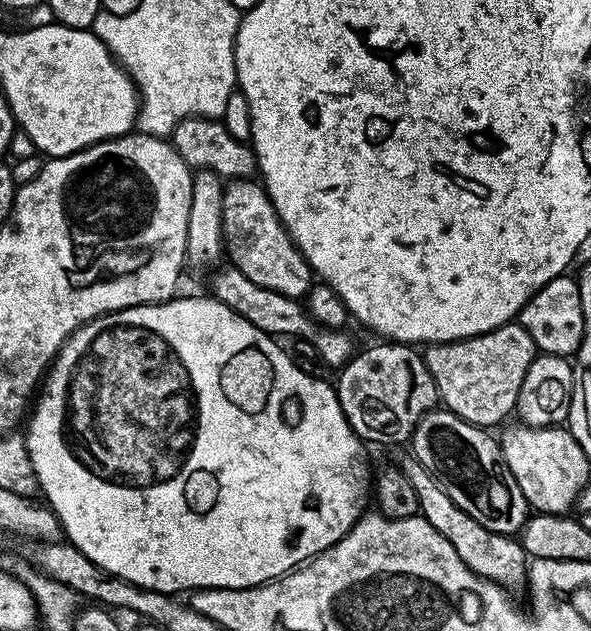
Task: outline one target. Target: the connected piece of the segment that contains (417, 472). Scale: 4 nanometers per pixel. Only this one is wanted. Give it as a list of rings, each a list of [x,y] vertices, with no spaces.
[[[413,454],[400,457],[399,460],[396,460],[396,464],[406,475],[416,494],[420,515],[437,532],[444,534],[444,538],[448,538],[448,542],[452,542],[456,554],[460,554],[460,560],[468,566],[468,570],[472,570],[480,578],[491,580],[492,583],[499,584],[507,590],[518,588],[521,584],[523,587],[527,583],[528,557],[526,551],[522,549],[521,539],[496,534],[492,530],[480,526],[480,522],[476,522],[476,518],[472,518],[472,514],[464,514],[464,510],[460,510],[460,506],[456,506],[456,502],[452,502],[452,498],[448,498],[448,494],[444,494],[444,490],[436,482],[436,478],[432,478],[432,474],[428,474],[428,470],[424,470],[424,466]]]

